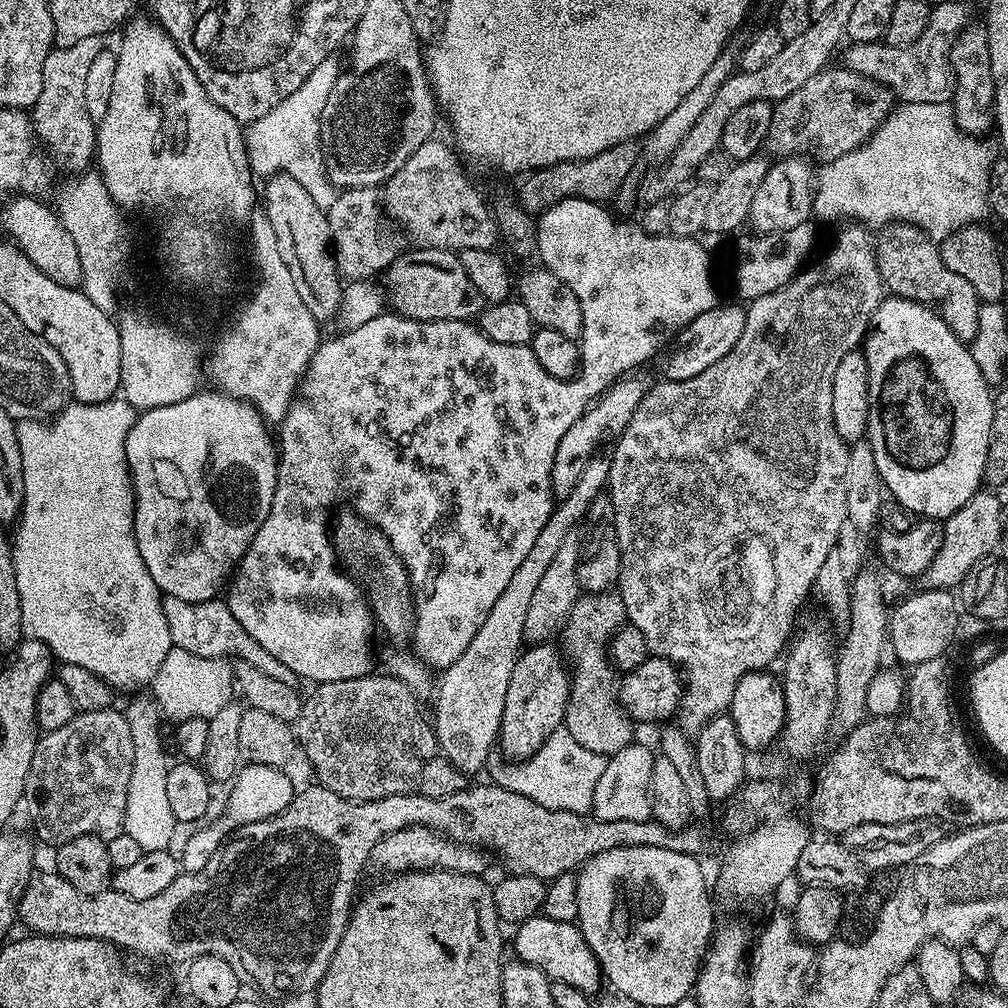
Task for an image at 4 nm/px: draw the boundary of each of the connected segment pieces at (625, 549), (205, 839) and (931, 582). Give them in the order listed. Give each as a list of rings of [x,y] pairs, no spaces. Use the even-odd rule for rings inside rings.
[[[844,226],[844,227],[852,227],[852,228],[844,228],[844,229],[842,229],[842,230],[841,230],[841,232],[840,232],[840,233],[838,233],[838,234],[837,234],[837,236],[836,236],[836,241],[834,241],[834,242],[833,242],[833,244],[832,244],[832,245],[830,245],[830,246],[829,246],[829,248],[828,248],[828,253],[826,253],[826,254],[825,254],[825,256],[824,256],[824,257],[822,257],[822,258],[821,258],[821,260],[820,260],[820,261],[818,261],[818,262],[817,262],[817,264],[815,264],[815,262],[812,262],[812,263],[809,263],[809,264],[808,264],[808,265],[807,265],[807,267],[805,267],[805,268],[804,268],[804,269],[803,269],[803,270],[801,270],[801,271],[799,271],[799,272],[797,272],[797,274],[796,274],[796,277],[794,277],[794,279],[793,279],[793,280],[792,280],[792,281],[790,281],[790,283],[788,283],[788,284],[787,284],[787,285],[786,285],[786,286],[782,286],[782,287],[781,287],[781,288],[779,288],[779,289],[778,289],[778,290],[774,290],[774,291],[773,291],[773,292],[771,292],[771,293],[770,293],[770,294],[766,294],[766,295],[765,295],[765,296],[763,296],[763,297],[762,297],[762,298],[758,298],[758,299],[757,299],[757,300],[753,300],[753,301],[751,301],[751,303],[749,303],[749,304],[748,304],[748,305],[747,305],[747,308],[746,308],[746,326],[745,326],[745,327],[744,327],[744,328],[743,328],[743,330],[742,330],[742,338],[738,338],[738,342],[737,342],[737,343],[736,343],[736,344],[735,344],[735,345],[734,345],[734,350],[730,350],[730,354],[726,354],[726,358],[718,358],[718,362],[714,362],[714,366],[710,366],[710,367],[709,367],[709,368],[707,368],[707,369],[706,369],[706,370],[702,370],[702,374],[698,374],[698,375],[697,375],[697,376],[695,376],[695,377],[694,377],[694,378],[686,378],[686,379],[685,379],[685,380],[670,380],[670,379],[667,379],[667,378],[664,378],[664,379],[661,379],[661,380],[662,380],[662,382],[661,382],[661,384],[656,384],[656,385],[654,385],[654,386],[653,386],[653,388],[652,388],[652,385],[651,385],[651,387],[649,387],[649,388],[648,388],[648,389],[647,389],[647,391],[645,391],[645,393],[644,393],[644,397],[643,397],[643,398],[642,398],[642,402],[638,402],[638,410],[634,410],[634,418],[630,418],[630,422],[629,422],[629,423],[628,423],[628,424],[627,424],[627,426],[626,426],[626,427],[625,427],[625,428],[624,428],[624,431],[623,431],[623,432],[621,432],[621,433],[620,433],[620,435],[619,435],[619,436],[617,436],[617,437],[615,437],[615,440],[614,440],[614,444],[616,444],[616,449],[614,449],[614,450],[613,450],[613,449],[611,449],[611,452],[610,452],[610,455],[611,455],[611,457],[612,457],[612,461],[611,461],[611,462],[610,462],[610,474],[609,474],[609,475],[608,475],[608,488],[609,488],[609,489],[610,489],[610,495],[611,495],[611,497],[612,497],[612,509],[613,509],[613,510],[614,510],[614,522],[615,522],[615,523],[616,523],[616,541],[617,541],[617,542],[618,542],[618,546],[619,546],[619,547],[620,547],[620,578],[619,578],[619,581],[618,581],[618,591],[619,591],[619,593],[620,593],[620,597],[621,597],[621,598],[622,598],[622,602],[623,602],[623,603],[624,603],[624,615],[625,615],[625,617],[626,617],[626,620],[627,620],[627,623],[630,623],[630,624],[632,624],[632,625],[634,625],[634,626],[635,626],[635,627],[636,627],[636,628],[637,628],[637,629],[638,629],[638,630],[642,630],[642,638],[646,638],[646,646],[647,646],[647,647],[648,647],[648,651],[649,651],[649,653],[651,653],[651,655],[654,655],[654,656],[660,656],[660,657],[662,657],[662,659],[664,659],[664,660],[669,660],[669,662],[670,662],[670,663],[671,663],[671,664],[675,664],[675,665],[676,665],[676,667],[677,667],[677,668],[679,668],[679,669],[680,669],[680,671],[681,671],[681,673],[682,673],[682,679],[683,679],[683,681],[684,681],[684,695],[683,695],[683,696],[681,696],[681,697],[680,697],[680,706],[679,706],[679,709],[678,709],[678,723],[679,723],[679,725],[680,725],[680,727],[681,727],[681,728],[683,728],[683,729],[684,729],[684,731],[685,731],[685,732],[687,732],[687,733],[689,733],[689,734],[695,734],[695,733],[698,733],[698,732],[700,732],[700,731],[701,731],[701,730],[702,730],[702,726],[706,726],[706,722],[710,722],[710,718],[714,718],[714,717],[715,717],[715,716],[722,716],[722,715],[725,715],[725,713],[727,713],[727,712],[728,712],[728,711],[729,711],[729,709],[731,709],[731,706],[732,706],[732,699],[733,699],[733,698],[734,698],[734,690],[738,690],[738,682],[742,682],[742,678],[743,678],[743,677],[744,677],[744,676],[745,676],[745,675],[746,675],[746,674],[750,674],[750,673],[751,673],[751,672],[759,672],[759,671],[761,671],[761,670],[764,670],[764,669],[767,669],[767,668],[768,668],[768,667],[769,667],[769,666],[772,666],[772,665],[768,665],[768,664],[772,664],[772,663],[774,663],[774,662],[775,662],[775,660],[776,660],[776,659],[777,659],[777,660],[776,660],[776,663],[777,663],[777,661],[779,661],[779,660],[780,660],[780,659],[781,659],[781,656],[782,656],[782,653],[783,653],[783,652],[784,652],[784,651],[785,651],[785,649],[787,649],[787,647],[788,647],[788,645],[789,645],[789,643],[790,643],[790,641],[791,641],[791,639],[792,639],[792,637],[793,637],[793,635],[794,635],[794,629],[795,629],[795,628],[796,628],[796,627],[797,627],[797,624],[796,624],[796,615],[798,615],[798,614],[799,614],[799,612],[800,612],[800,607],[802,607],[802,606],[803,606],[803,604],[804,604],[804,599],[806,599],[806,598],[807,598],[807,596],[808,596],[808,595],[810,595],[810,594],[811,594],[811,595],[813,595],[813,592],[814,592],[814,589],[815,589],[815,587],[816,587],[816,579],[817,579],[817,578],[818,578],[818,570],[822,570],[822,562],[826,562],[826,558],[827,558],[827,557],[828,557],[828,555],[829,555],[829,554],[830,554],[830,550],[834,550],[834,549],[835,549],[835,548],[836,548],[836,547],[837,547],[837,546],[838,546],[838,541],[839,541],[839,540],[836,540],[836,539],[838,539],[838,538],[839,538],[839,536],[840,536],[840,531],[842,531],[842,530],[843,530],[843,528],[846,528],[846,521],[847,521],[847,518],[848,518],[848,511],[847,511],[847,510],[846,510],[846,462],[847,462],[847,461],[848,461],[848,450],[849,450],[849,445],[847,445],[847,444],[845,444],[845,442],[844,442],[844,440],[843,440],[843,439],[842,439],[842,438],[838,438],[838,430],[834,430],[834,410],[833,410],[833,409],[832,409],[832,403],[833,403],[833,402],[834,402],[834,370],[835,370],[835,368],[836,368],[836,367],[837,367],[837,366],[838,366],[838,361],[839,361],[839,360],[840,360],[840,359],[842,359],[842,354],[846,354],[846,353],[847,353],[847,352],[854,352],[854,351],[857,351],[857,349],[859,349],[859,348],[860,348],[860,347],[861,347],[861,344],[862,344],[862,341],[863,341],[863,339],[864,339],[864,337],[865,337],[865,335],[866,335],[866,333],[867,333],[867,331],[868,331],[868,326],[869,326],[869,324],[870,324],[870,323],[871,323],[871,321],[872,321],[872,314],[873,314],[873,312],[874,312],[874,310],[875,310],[875,309],[876,309],[876,307],[877,307],[877,306],[879,306],[879,305],[880,305],[880,301],[881,301],[881,300],[883,300],[883,299],[884,299],[884,297],[885,297],[885,295],[886,295],[886,289],[885,289],[885,286],[884,286],[884,282],[883,282],[883,280],[881,280],[881,278],[880,278],[880,271],[879,271],[879,270],[878,270],[878,266],[877,266],[877,265],[876,265],[876,253],[875,253],[875,251],[874,251],[874,244],[873,244],[873,241],[872,241],[872,240],[871,240],[871,239],[870,239],[870,236],[867,236],[867,234],[866,234],[866,233],[864,233],[864,232],[867,232],[867,231],[865,231],[865,229],[864,229],[864,228],[863,228],[863,227],[860,227],[860,226]]]
[[[247,763],[237,772],[232,781],[230,794],[226,802],[224,816],[216,823],[201,825],[193,831],[190,839],[186,841],[186,847],[179,858],[181,871],[183,873],[198,873],[206,866],[213,854],[225,843],[227,836],[242,825],[250,822],[264,821],[266,818],[276,817],[278,813],[286,808],[293,800],[296,793],[291,778],[285,769],[262,766],[261,764]]]
[[[981,490],[976,492],[954,514],[950,514],[943,521],[944,537],[940,543],[938,554],[934,554],[934,562],[925,570],[922,577],[924,588],[959,589],[961,582],[970,574],[970,566],[984,556],[993,555],[994,549],[999,545],[1000,537],[1005,535],[1004,508],[995,491]]]

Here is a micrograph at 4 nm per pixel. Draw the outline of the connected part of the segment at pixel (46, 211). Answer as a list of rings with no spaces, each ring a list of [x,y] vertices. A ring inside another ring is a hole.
[[[16,194],[4,208],[4,228],[8,231],[7,239],[46,274],[46,278],[54,278],[58,286],[80,288],[82,282],[82,262],[78,258],[78,249],[74,247],[74,238],[70,238],[66,226],[62,226],[60,215],[55,207],[48,208],[43,199],[35,196]]]

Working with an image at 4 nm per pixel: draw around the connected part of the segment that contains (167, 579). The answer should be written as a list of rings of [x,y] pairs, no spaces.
[[[219,390],[204,391],[197,391],[196,395],[182,402],[174,402],[174,406],[158,406],[141,411],[126,438],[126,462],[128,472],[132,475],[132,493],[136,495],[134,538],[138,546],[138,554],[142,554],[142,562],[146,562],[146,570],[150,570],[150,578],[154,578],[154,582],[160,587],[164,596],[173,596],[192,604],[217,599],[226,581],[235,573],[236,565],[246,554],[254,534],[258,534],[258,526],[262,526],[262,522],[266,522],[266,514],[270,514],[270,506],[274,502],[278,463],[277,441],[273,433],[272,436],[268,433],[269,425],[257,408]]]

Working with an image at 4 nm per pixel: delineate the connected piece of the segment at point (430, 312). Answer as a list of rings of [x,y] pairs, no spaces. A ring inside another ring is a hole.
[[[413,247],[412,252],[401,251],[396,261],[388,267],[386,273],[386,300],[392,304],[399,315],[411,320],[421,320],[422,322],[438,322],[439,320],[467,320],[475,321],[480,313],[484,311],[486,302],[482,294],[478,292],[478,286],[470,282],[470,277],[466,275],[466,269],[462,267],[459,255],[449,252],[447,248],[417,248]]]

